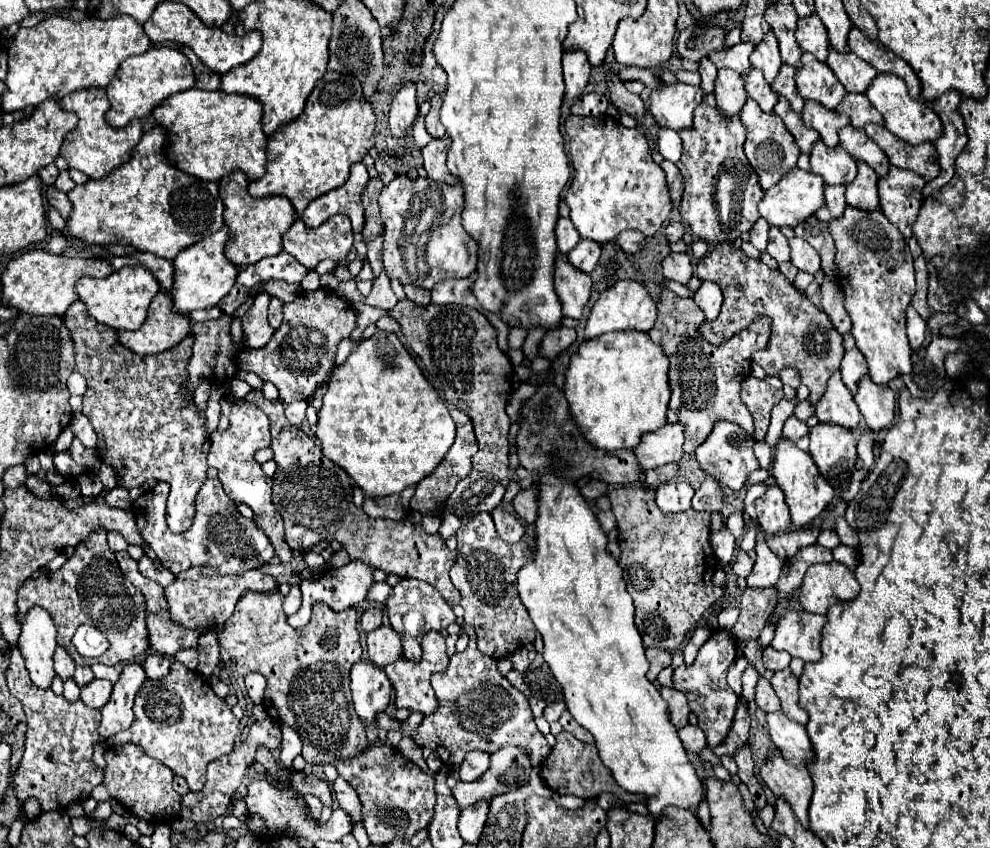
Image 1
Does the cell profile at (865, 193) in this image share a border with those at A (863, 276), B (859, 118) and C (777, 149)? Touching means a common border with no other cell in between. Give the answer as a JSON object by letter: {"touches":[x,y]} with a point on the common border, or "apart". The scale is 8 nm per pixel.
{"A":{"touches":[862,208]},"B":"apart","C":"apart"}

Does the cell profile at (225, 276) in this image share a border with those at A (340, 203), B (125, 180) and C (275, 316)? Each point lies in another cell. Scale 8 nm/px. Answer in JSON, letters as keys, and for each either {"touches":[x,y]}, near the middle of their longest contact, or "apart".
{"A":"apart","B":{"touches":[197,242]},"C":"apart"}

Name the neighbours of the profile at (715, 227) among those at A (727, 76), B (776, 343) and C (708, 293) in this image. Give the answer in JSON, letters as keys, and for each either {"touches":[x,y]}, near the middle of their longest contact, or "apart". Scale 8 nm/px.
{"A":{"touches":[718,108]},"B":{"touches":[722,240]},"C":"apart"}

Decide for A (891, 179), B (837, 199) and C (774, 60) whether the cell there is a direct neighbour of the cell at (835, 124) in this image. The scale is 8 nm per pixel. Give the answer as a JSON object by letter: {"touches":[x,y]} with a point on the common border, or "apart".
{"A":"apart","B":"apart","C":"apart"}

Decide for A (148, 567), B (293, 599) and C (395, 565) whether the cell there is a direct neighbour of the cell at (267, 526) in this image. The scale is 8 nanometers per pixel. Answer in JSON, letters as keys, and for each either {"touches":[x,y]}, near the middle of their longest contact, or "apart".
{"A":"apart","B":"apart","C":{"touches":[281,516]}}

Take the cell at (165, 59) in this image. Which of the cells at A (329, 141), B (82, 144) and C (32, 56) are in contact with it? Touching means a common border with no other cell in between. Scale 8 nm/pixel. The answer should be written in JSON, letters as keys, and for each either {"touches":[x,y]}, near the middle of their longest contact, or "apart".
{"A":"apart","B":{"touches":[108,110]},"C":{"touches":[122,62]}}

